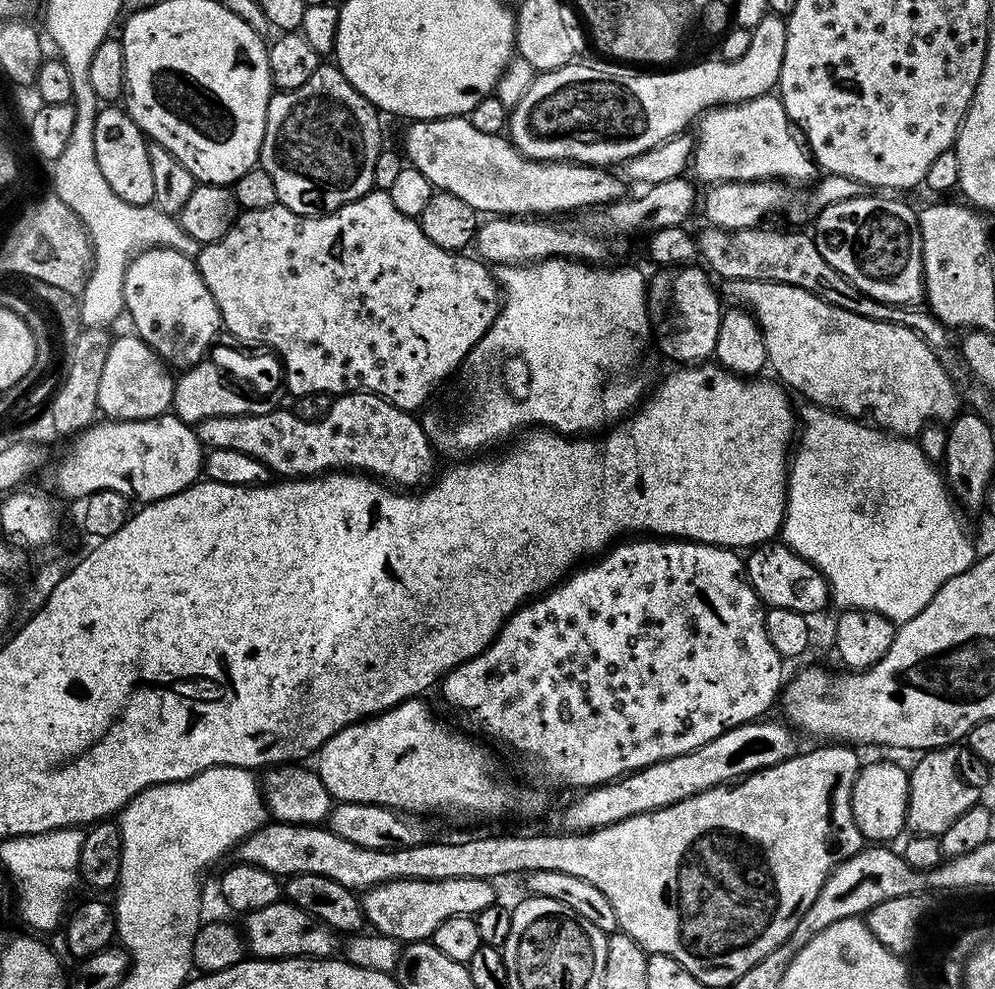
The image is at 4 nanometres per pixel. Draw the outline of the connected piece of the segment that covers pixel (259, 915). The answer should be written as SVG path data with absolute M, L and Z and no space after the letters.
M281 898L274 901L270 906L262 906L262 910L254 910L253 912L247 913L243 917L244 924L242 923L242 935L246 941L246 948L253 957L262 959L262 960L295 960L297 958L311 958L313 960L326 960L332 957L335 957L338 952L338 946L336 950L336 940L338 940L337 933L333 932L331 926L326 922L322 922L318 918L314 918L310 914L306 914L306 910L302 910L298 906L288 903L287 899Z

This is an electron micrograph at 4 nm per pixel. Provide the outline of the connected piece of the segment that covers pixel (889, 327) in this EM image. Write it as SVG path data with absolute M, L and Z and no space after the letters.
M724 280L722 292L737 305L746 306L756 317L766 342L767 367L776 371L775 379L781 385L805 396L809 405L835 410L861 422L871 421L875 427L905 438L919 437L926 425L951 421L961 411L961 393L960 396L956 393L947 366L936 357L937 349L906 326L862 318L862 314L842 310L842 306L834 306L798 286L769 280Z

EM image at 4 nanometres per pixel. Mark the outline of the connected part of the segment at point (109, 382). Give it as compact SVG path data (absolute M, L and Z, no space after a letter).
M135 334L120 336L111 341L106 354L106 366L102 366L102 382L98 382L98 409L110 420L149 420L163 416L172 407L172 395L176 382L169 365L160 359L160 355L145 340Z

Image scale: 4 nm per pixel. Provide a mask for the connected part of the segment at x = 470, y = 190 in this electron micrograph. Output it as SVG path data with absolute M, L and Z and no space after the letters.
M462 116L413 120L407 127L402 147L407 163L426 174L433 189L462 198L462 202L480 214L556 212L559 208L580 208L583 204L609 206L626 196L623 182L607 167L528 160L507 135L482 134L482 130L474 130Z

